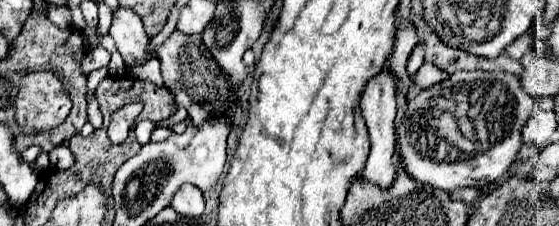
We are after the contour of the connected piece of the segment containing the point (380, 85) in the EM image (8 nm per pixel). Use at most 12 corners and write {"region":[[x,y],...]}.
{"region":[[387,66],[361,96],[369,150],[361,178],[395,180],[395,84]]}

